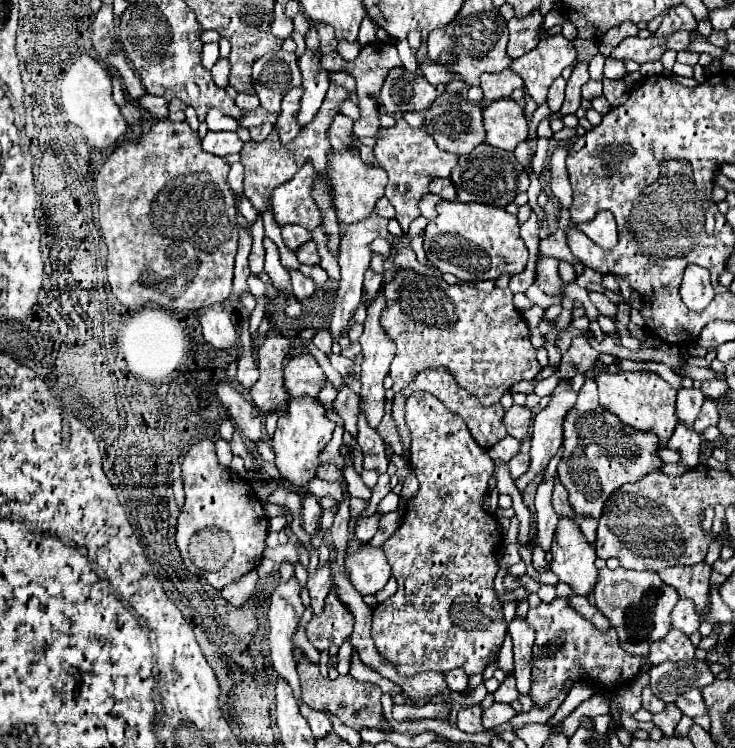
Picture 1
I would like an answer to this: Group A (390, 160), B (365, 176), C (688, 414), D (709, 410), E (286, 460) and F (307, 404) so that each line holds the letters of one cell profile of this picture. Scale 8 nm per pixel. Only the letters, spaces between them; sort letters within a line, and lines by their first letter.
A
B
C
D
E F

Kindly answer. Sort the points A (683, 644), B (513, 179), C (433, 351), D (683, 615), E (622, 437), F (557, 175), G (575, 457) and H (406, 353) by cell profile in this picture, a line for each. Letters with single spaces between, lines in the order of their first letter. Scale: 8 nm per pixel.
A
B
C H
D
E G
F

